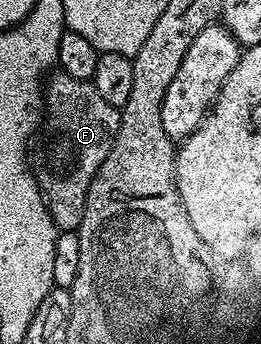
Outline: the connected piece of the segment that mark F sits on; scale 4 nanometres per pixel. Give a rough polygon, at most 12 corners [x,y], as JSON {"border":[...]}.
{"border":[[89,79],[45,83],[30,160],[59,231],[78,232],[120,108]]}

